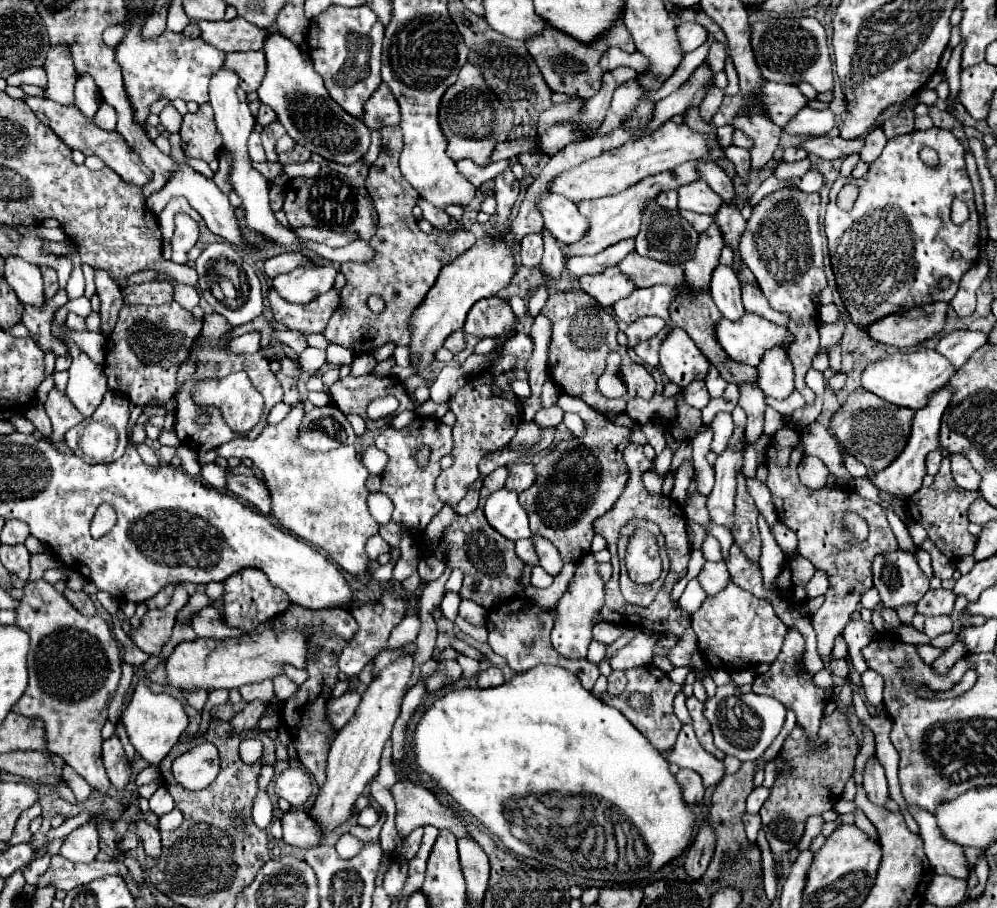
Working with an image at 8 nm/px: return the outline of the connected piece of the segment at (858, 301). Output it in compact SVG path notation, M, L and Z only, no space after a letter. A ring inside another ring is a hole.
M930 128L930 130L924 130L924 132L914 130L914 132L910 132L910 134L902 134L902 136L890 138L888 144L886 144L886 148L882 150L882 154L870 164L870 170L868 170L862 178L854 180L854 178L844 178L844 176L840 176L840 178L834 182L834 186L830 188L830 202L828 202L828 206L826 206L824 232L826 232L826 236L828 236L828 250L830 250L830 258L832 258L832 270L834 270L834 274L836 274L836 282L838 282L838 288L840 288L840 296L842 296L842 300L844 300L844 304L846 304L846 310L848 310L850 318L852 318L856 324L868 326L870 322L874 322L874 320L878 320L878 318L882 318L882 316L886 316L886 314L912 308L912 304L918 306L918 304L938 302L938 300L950 302L950 300L956 296L956 292L958 292L958 282L960 282L962 274L968 272L968 270L978 262L978 250L980 250L980 246L978 246L978 244L980 244L980 240L978 240L978 212L976 212L976 206L974 206L974 192L972 192L972 182L970 182L968 172L966 172L964 154L966 154L966 150L964 150L962 142L960 142L950 130L942 130L942 128ZM926 146L928 146L928 148L934 148L934 150L938 152L938 164L936 164L936 166L928 166L926 162L922 162L920 150L926 148ZM846 182L854 182L854 184L858 184L858 188L860 188L860 196L858 196L854 208L848 210L848 212L846 212L846 210L840 210L840 208L836 206L836 196L838 196L840 188L842 188ZM954 200L966 202L966 206L968 206L968 210L970 210L970 218L968 218L962 226L956 226L956 224L950 220L950 206L952 206ZM954 252L960 252L960 260L956 260L956 258L952 256ZM942 276L948 276L948 278L952 280L952 286L950 286L948 290L944 290L944 292L938 290L938 280L940 280Z

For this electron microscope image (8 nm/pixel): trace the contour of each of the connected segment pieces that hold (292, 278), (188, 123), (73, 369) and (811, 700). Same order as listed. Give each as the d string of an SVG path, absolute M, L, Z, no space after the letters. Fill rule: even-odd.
M298 266L272 280L272 288L288 302L306 304L334 286L336 270L332 266Z
M202 104L198 112L186 114L182 128L182 150L188 158L200 158L204 162L212 162L222 146L222 138L214 126L214 114L210 104Z
M70 344L70 356L72 356L72 366L68 370L70 380L66 396L78 408L78 412L84 414L84 418L90 418L100 406L104 394L108 392L106 374L102 372L102 366L94 364L74 344Z
M790 630L786 640L784 640L782 654L778 656L778 660L774 664L770 664L768 672L756 676L756 680L752 684L752 690L756 694L766 694L766 696L772 696L772 698L780 700L788 710L792 710L796 714L796 724L806 732L808 740L814 740L814 736L818 736L818 728L820 728L820 720L822 720L822 710L832 700L832 694L822 690L822 688L818 688L812 682L810 674L794 670L794 664L796 664L796 660L800 660L802 652L804 652L804 638L802 638L802 634L798 630Z

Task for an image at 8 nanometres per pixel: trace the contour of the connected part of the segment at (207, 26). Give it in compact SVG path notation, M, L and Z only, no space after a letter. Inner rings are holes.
M236 16L226 22L198 22L200 38L206 44L222 50L222 52L246 52L246 50L262 50L262 42L268 30L262 30L248 20Z

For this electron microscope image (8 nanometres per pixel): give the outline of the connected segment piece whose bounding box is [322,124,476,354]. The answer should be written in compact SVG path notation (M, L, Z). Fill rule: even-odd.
M386 126L380 130L382 134L382 146L380 156L370 166L370 174L366 178L366 188L372 196L374 208L378 212L378 230L370 244L376 248L374 260L366 264L354 264L346 262L342 264L342 272L346 274L346 286L342 288L342 306L332 314L326 330L322 332L328 342L340 344L350 348L354 354L360 352L372 352L374 348L394 342L398 346L410 344L410 320L418 304L422 304L424 296L436 282L440 268L450 264L454 258L458 258L462 252L474 246L476 236L468 230L460 230L450 238L450 242L440 248L436 244L438 230L432 234L424 234L416 226L416 218L412 214L412 208L418 200L418 192L406 182L406 178L400 172L398 158L402 152L402 130L396 126ZM376 294L384 300L386 308L384 312L376 314L366 306L366 300Z

